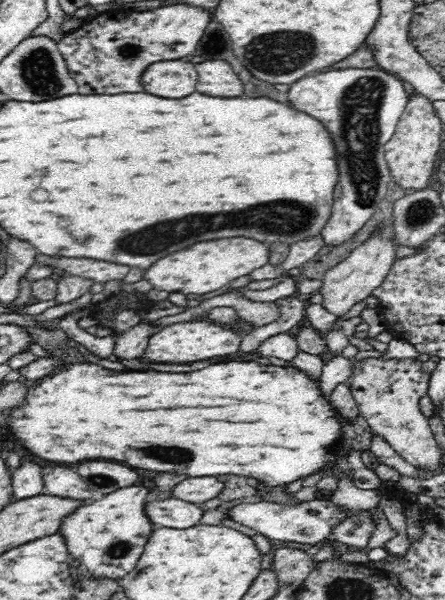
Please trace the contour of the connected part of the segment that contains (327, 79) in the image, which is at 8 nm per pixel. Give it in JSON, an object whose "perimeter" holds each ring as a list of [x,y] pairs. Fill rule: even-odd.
{"perimeter":[[[378,66],[373,68],[340,68],[316,73],[314,76],[310,74],[302,80],[294,82],[288,92],[288,100],[296,110],[318,118],[328,128],[328,132],[332,134],[332,140],[336,144],[338,168],[340,168],[338,182],[340,184],[336,184],[332,214],[320,234],[324,248],[338,248],[338,245],[343,245],[354,238],[355,234],[376,212],[376,206],[386,198],[386,192],[389,190],[388,182],[392,180],[393,176],[385,159],[385,146],[395,133],[398,121],[406,108],[408,93],[404,91],[399,77]]]}

